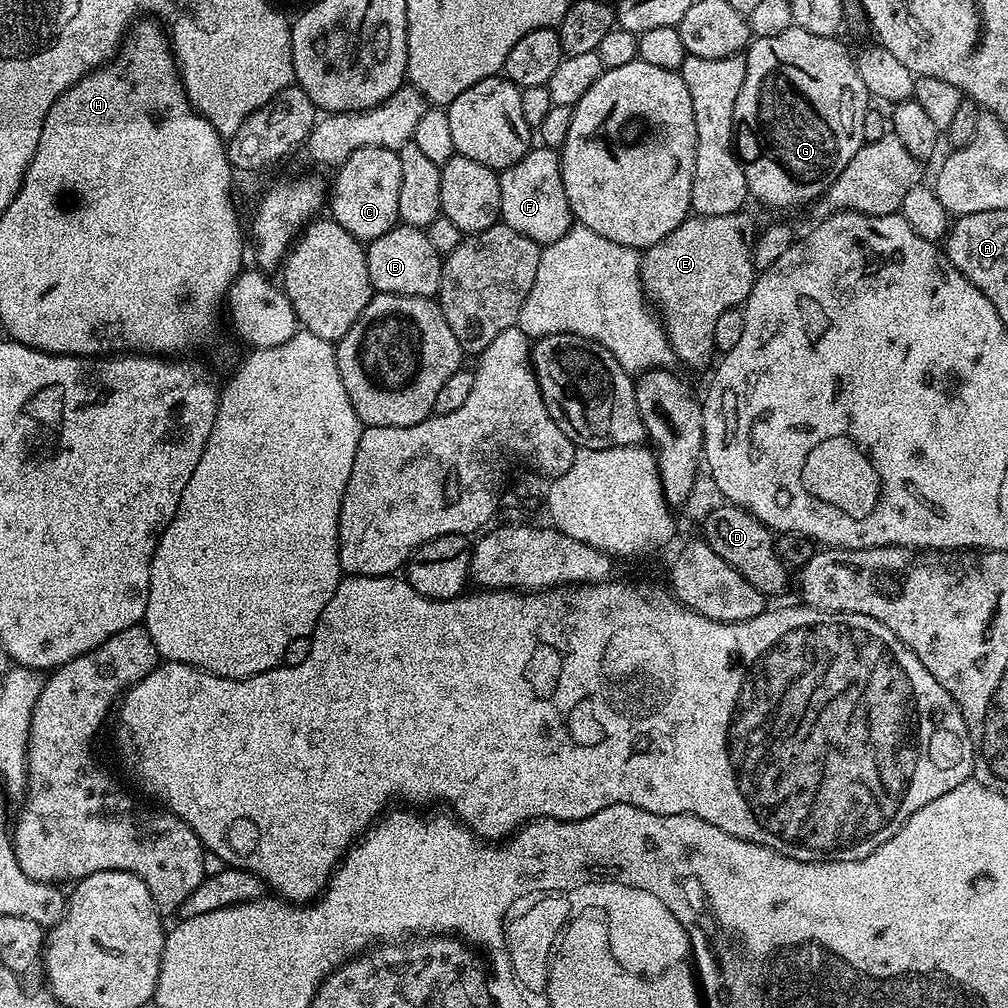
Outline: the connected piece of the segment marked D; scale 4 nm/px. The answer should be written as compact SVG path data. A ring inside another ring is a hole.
M720 502L717 508L710 509L708 517L704 520L702 539L710 546L710 550L714 550L714 554L718 554L718 558L722 558L722 562L730 562L730 566L734 566L734 570L738 570L738 574L742 574L742 578L746 578L746 582L750 582L750 586L754 586L754 590L758 590L765 598L780 596L787 590L790 568L778 554L776 536L771 528L767 528L761 520L754 518L754 514L750 514L745 508Z

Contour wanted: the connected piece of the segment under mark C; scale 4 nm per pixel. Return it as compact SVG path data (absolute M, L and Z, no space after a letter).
M359 148L335 169L334 175L336 181L330 184L326 204L329 209L332 207L331 219L336 220L346 234L354 234L356 240L367 242L382 238L382 234L397 227L400 219L398 186L402 186L399 152L385 148Z

